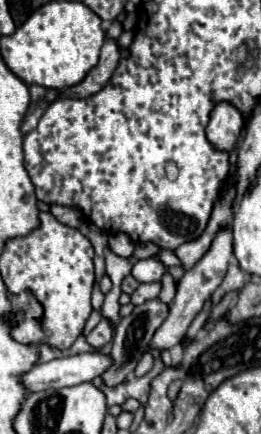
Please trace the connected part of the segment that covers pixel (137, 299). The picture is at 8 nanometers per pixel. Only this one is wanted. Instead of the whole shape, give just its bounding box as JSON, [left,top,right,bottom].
[132,284,160,304]

